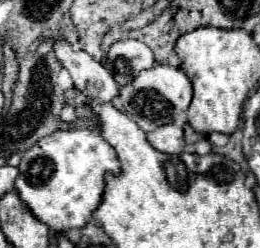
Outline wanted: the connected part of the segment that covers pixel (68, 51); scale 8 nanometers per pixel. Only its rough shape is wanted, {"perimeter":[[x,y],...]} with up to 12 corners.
{"perimeter":[[60,40],[58,60],[92,100],[118,96],[114,76],[84,50]]}

